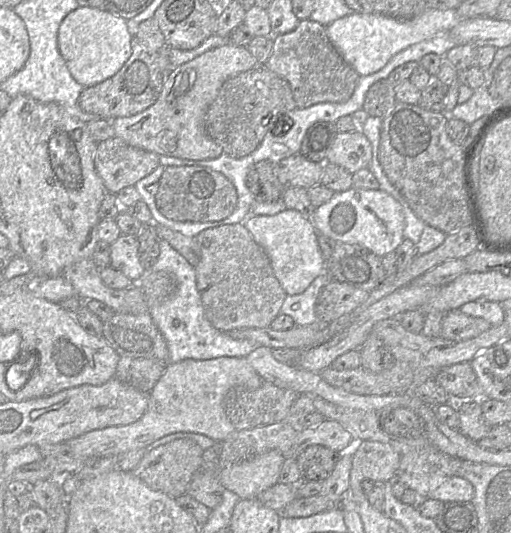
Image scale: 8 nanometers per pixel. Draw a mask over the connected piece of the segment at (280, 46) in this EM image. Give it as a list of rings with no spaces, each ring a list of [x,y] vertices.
[[[308,18],[300,21],[293,31],[273,36],[272,52],[264,66],[288,81],[297,108],[308,108],[318,103],[345,103],[359,82],[360,75],[337,52],[327,36],[326,27]]]

